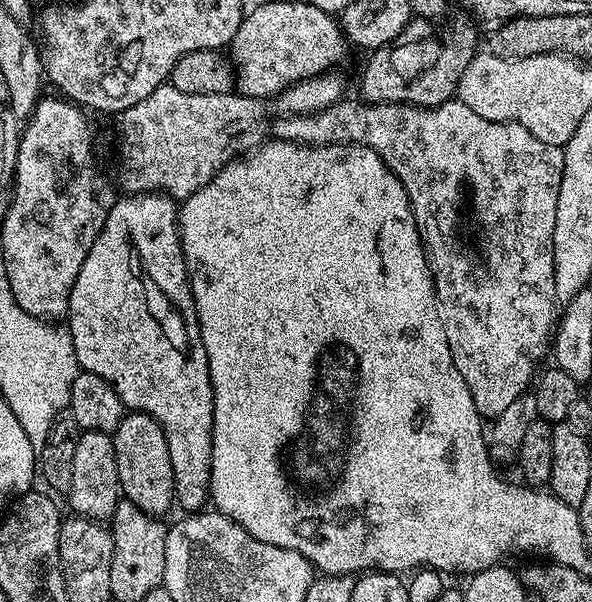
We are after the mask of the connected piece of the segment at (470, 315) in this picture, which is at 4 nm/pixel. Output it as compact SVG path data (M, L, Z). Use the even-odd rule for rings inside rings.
M341 100L320 111L319 114L289 114L280 116L273 124L272 130L277 139L285 142L299 142L306 146L334 146L352 143L357 146L369 146L378 152L385 164L402 180L402 188L406 188L406 196L410 200L410 208L414 212L414 220L418 224L420 239L424 242L424 252L428 255L428 266L432 269L432 279L436 289L436 307L442 320L442 332L446 332L446 344L450 344L450 356L454 356L454 368L462 372L462 380L466 380L466 388L470 388L470 396L474 396L474 408L478 408L481 419L495 420L506 411L518 396L529 389L534 375L537 373L536 361L539 360L550 346L554 334L554 323L558 318L558 305L554 286L554 218L557 211L558 190L562 183L563 149L554 144L546 144L546 140L538 140L534 132L522 128L517 122L495 122L485 120L466 108L458 100L449 100L437 106L410 106L407 102L348 102ZM468 185L468 194L472 197L472 210L476 213L476 226L480 229L480 258L468 254L466 247L460 243L456 235L456 225L460 222L460 193Z

